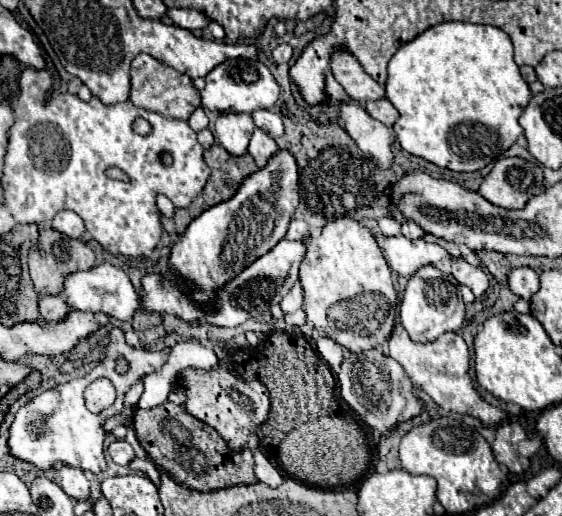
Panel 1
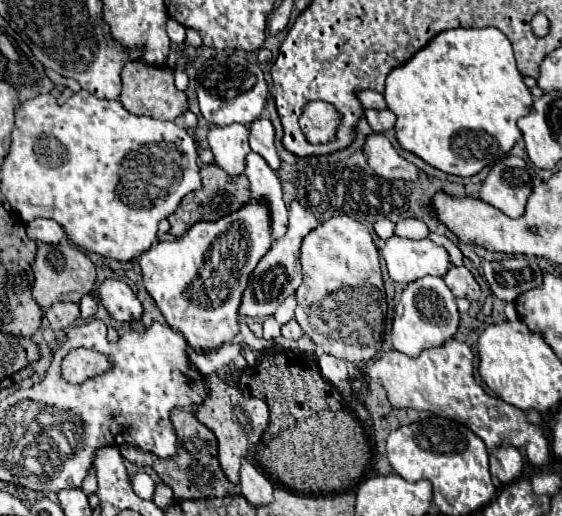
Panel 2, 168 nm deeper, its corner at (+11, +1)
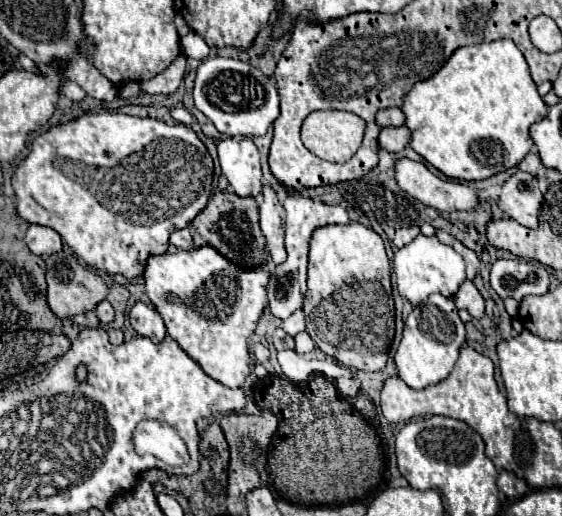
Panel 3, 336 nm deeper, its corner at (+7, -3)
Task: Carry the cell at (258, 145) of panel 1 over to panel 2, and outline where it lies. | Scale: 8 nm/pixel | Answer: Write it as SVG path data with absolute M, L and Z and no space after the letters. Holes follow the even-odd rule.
M249 153L245 177L251 183L251 195L255 201L263 201L269 207L271 219L271 235L273 239L281 239L287 227L287 207L281 197L281 183L277 173L265 163L265 159L257 153Z

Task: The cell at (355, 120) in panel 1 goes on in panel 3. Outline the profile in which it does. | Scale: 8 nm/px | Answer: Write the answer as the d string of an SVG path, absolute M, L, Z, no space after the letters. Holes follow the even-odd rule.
M401 157L393 165L397 185L421 203L441 211L469 211L479 201L479 191L433 175L423 163Z

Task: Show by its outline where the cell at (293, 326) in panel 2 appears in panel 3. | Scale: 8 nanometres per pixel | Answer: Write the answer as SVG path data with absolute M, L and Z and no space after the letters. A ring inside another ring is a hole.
M307 331L297 333L297 335L295 335L295 343L297 343L295 351L297 351L299 355L301 355L301 353L309 353L309 351L313 351L313 349L315 349L315 343L313 343L313 339L309 337L309 333L307 333Z

